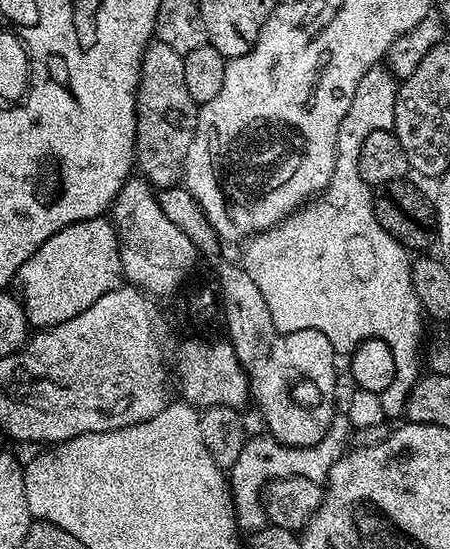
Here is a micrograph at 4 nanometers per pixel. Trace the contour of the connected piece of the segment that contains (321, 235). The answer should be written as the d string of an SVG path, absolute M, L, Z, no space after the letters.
M377 65L362 73L362 81L358 81L358 89L354 89L350 109L346 109L346 117L342 117L342 125L338 125L336 164L328 188L307 205L293 211L270 229L259 231L243 244L243 269L250 273L254 285L258 285L258 293L262 293L262 298L270 309L270 317L280 331L318 329L318 333L326 333L326 337L331 337L332 307L336 303L384 299L390 303L402 303L402 307L417 307L420 304L418 293L414 293L412 279L348 279L348 267L364 267L364 263L348 263L348 243L352 243L352 203L356 203L356 199L372 199L368 184L362 181L358 173L358 153L362 149L362 141L366 141L370 133L393 130L397 88L398 80L387 66Z

